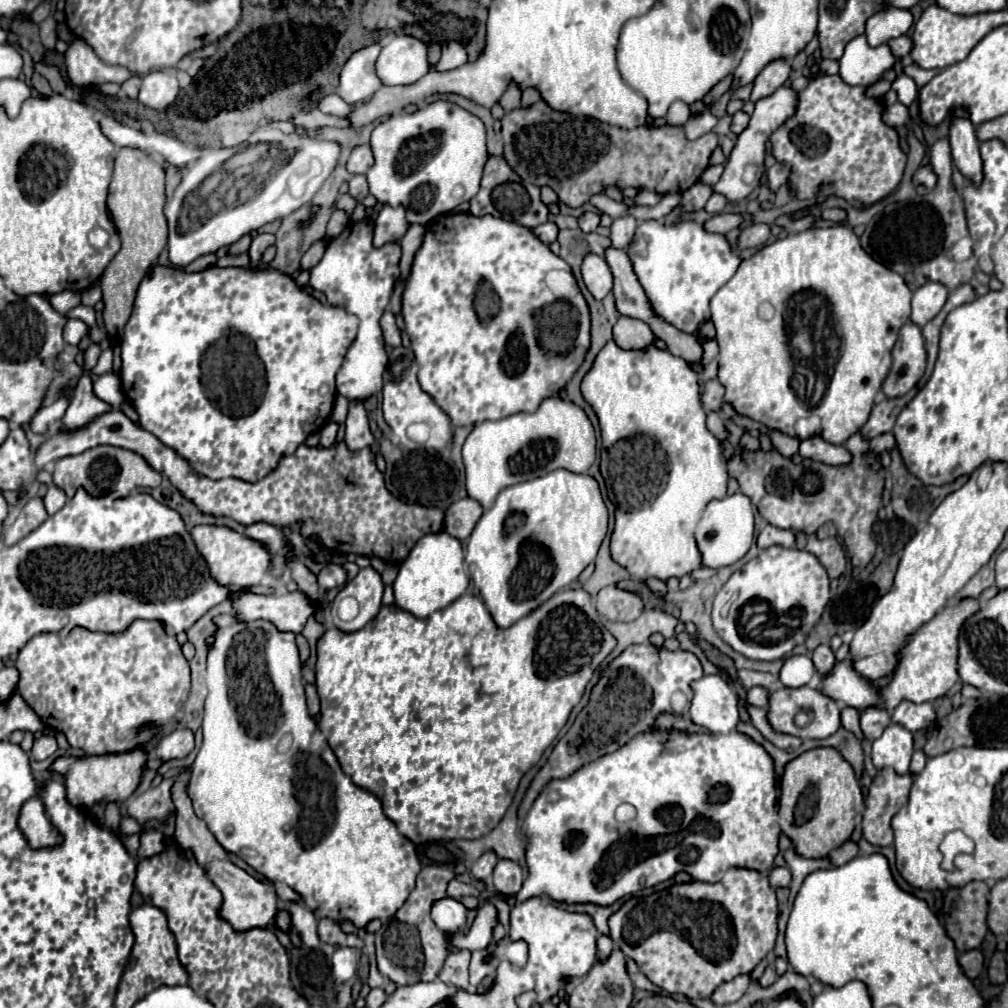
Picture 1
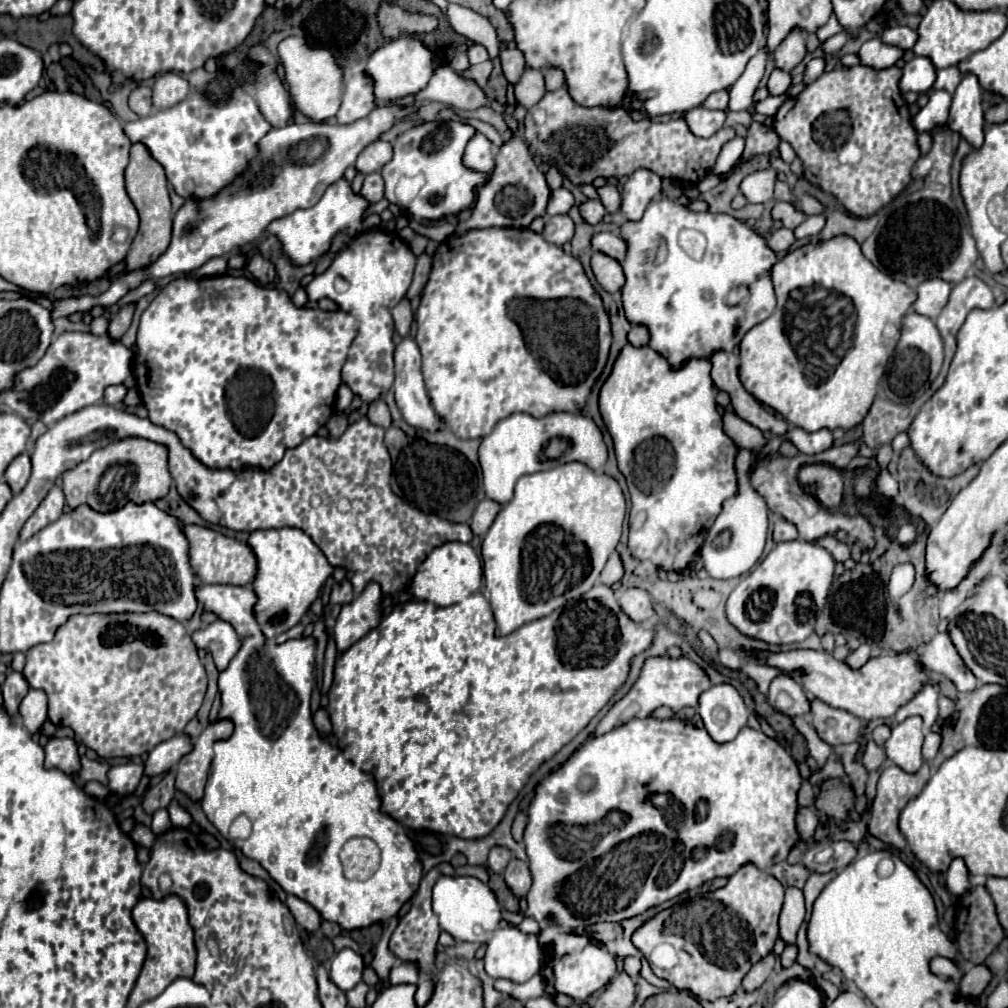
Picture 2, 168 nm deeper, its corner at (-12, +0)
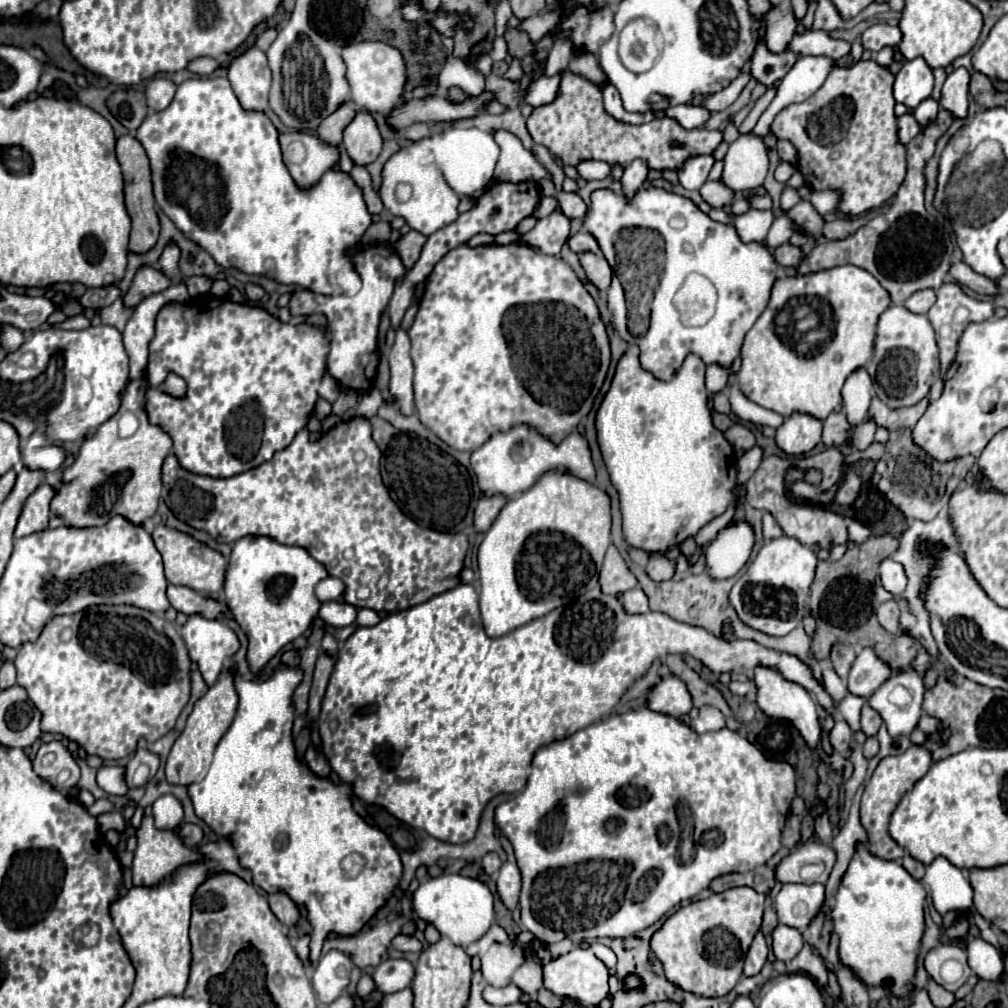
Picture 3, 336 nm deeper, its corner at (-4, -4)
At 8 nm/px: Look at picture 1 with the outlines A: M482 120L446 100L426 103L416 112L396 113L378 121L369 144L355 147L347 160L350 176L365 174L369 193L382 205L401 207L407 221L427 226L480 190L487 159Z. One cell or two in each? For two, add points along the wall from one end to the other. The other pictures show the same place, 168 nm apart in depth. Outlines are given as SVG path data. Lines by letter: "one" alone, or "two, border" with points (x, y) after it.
A: two, border (370, 144), (374, 161), (365, 174)

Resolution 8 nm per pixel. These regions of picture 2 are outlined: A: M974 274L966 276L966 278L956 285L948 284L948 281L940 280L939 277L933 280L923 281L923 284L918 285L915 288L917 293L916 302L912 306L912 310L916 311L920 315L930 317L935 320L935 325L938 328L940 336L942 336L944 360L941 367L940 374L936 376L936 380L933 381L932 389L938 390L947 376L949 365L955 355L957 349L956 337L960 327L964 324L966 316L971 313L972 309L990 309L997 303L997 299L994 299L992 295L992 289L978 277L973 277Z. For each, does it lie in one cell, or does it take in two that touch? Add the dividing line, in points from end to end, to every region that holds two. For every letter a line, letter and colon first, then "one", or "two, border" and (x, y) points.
A: two, border (953, 285), (948, 294), (947, 303), (940, 310), (935, 320)

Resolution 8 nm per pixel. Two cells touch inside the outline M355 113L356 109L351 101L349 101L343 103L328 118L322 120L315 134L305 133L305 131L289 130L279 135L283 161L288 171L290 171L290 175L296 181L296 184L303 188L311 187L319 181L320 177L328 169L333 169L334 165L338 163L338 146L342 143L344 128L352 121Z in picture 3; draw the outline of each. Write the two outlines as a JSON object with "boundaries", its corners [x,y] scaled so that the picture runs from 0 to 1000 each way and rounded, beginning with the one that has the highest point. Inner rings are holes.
{"boundaries":[[[[348,100],[340,102],[334,110],[319,119],[313,133],[322,144],[337,145],[340,139],[341,127],[349,120],[352,112],[353,108]]],[[[287,129],[277,134],[284,167],[294,183],[309,186],[336,160],[335,145],[322,144],[313,133]]]]}

